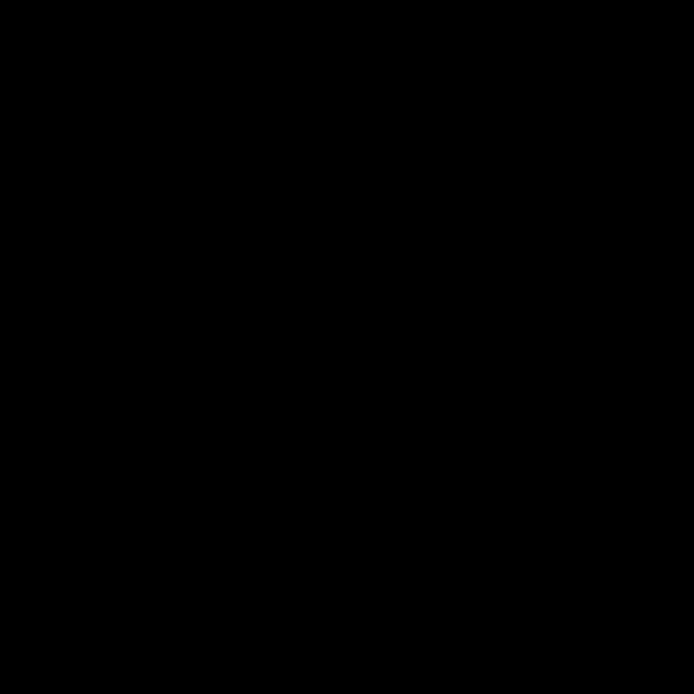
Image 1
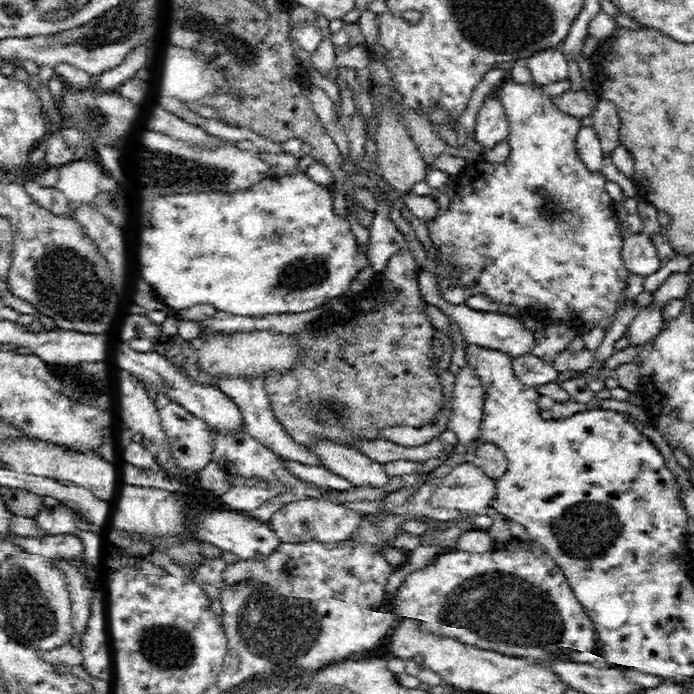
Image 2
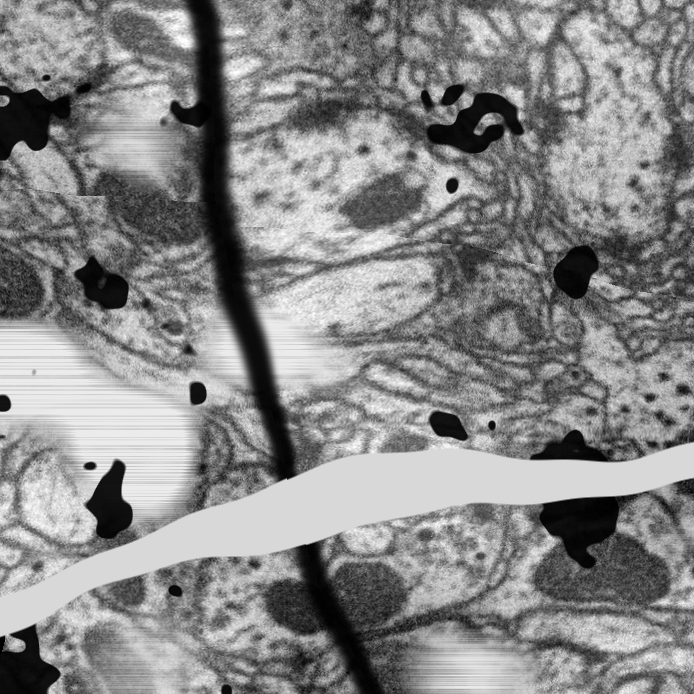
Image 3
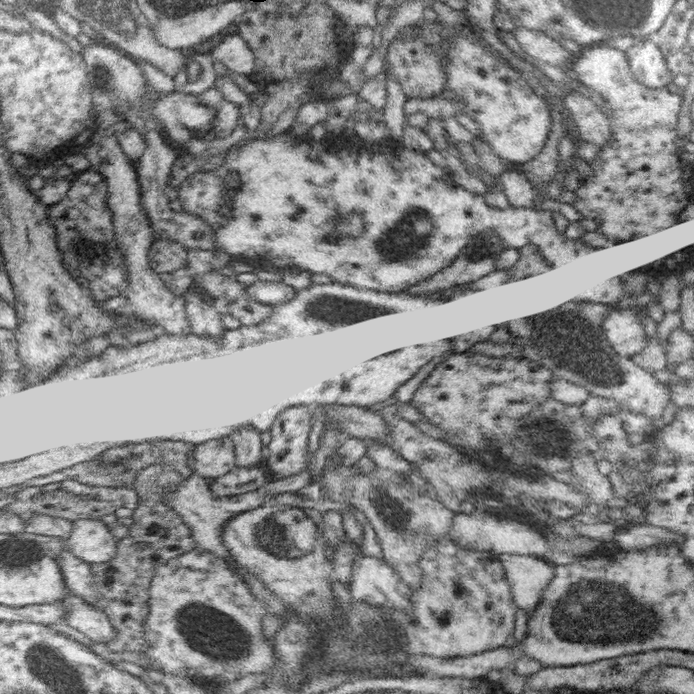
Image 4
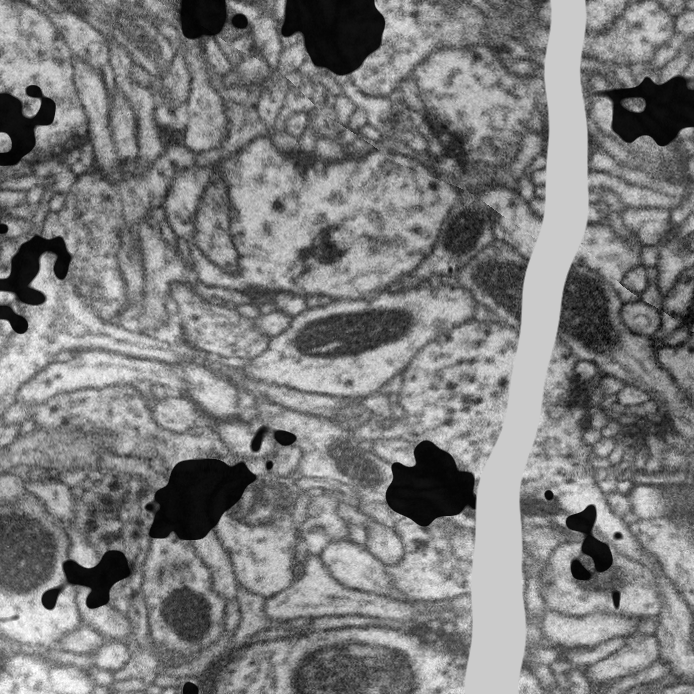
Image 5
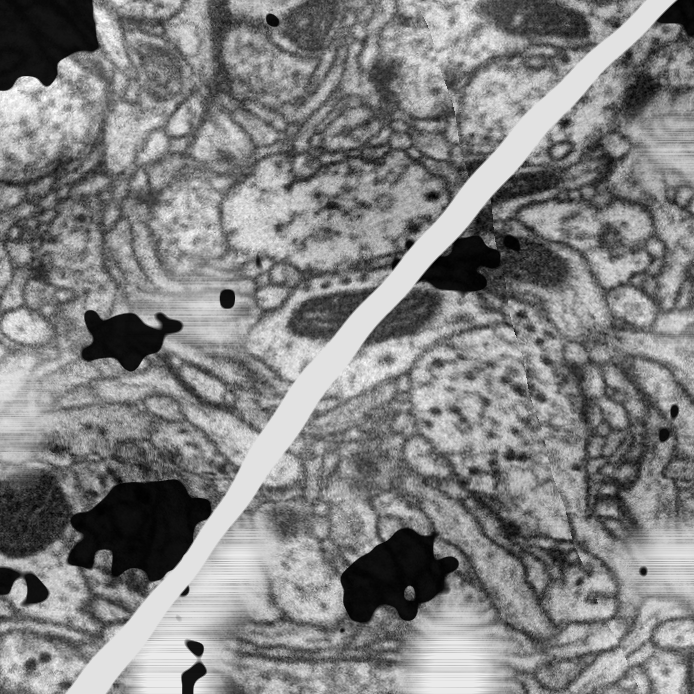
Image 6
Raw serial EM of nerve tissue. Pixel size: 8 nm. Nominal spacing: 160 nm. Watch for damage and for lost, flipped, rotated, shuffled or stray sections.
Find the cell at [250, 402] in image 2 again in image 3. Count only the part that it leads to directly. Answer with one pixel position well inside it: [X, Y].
[392, 379]

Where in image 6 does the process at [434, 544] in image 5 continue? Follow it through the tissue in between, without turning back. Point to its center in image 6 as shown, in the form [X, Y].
[458, 602]

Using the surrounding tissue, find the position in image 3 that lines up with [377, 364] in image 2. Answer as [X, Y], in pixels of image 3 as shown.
[490, 293]

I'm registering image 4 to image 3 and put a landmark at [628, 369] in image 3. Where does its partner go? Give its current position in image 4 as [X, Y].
[631, 440]

